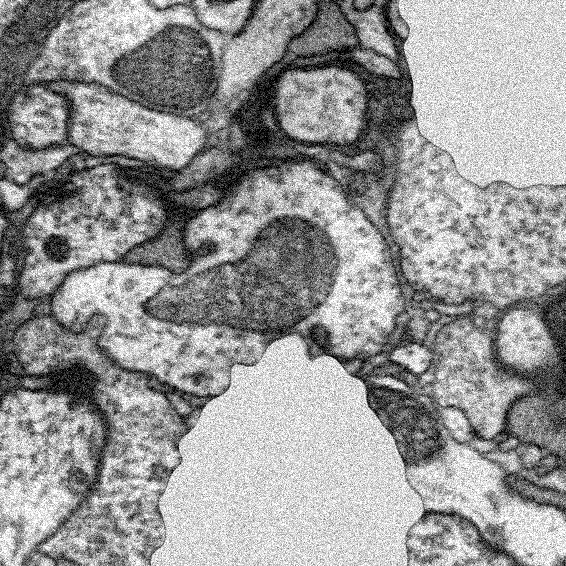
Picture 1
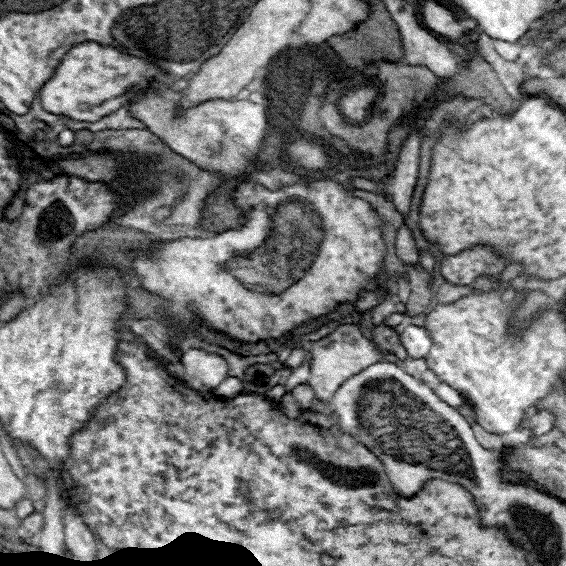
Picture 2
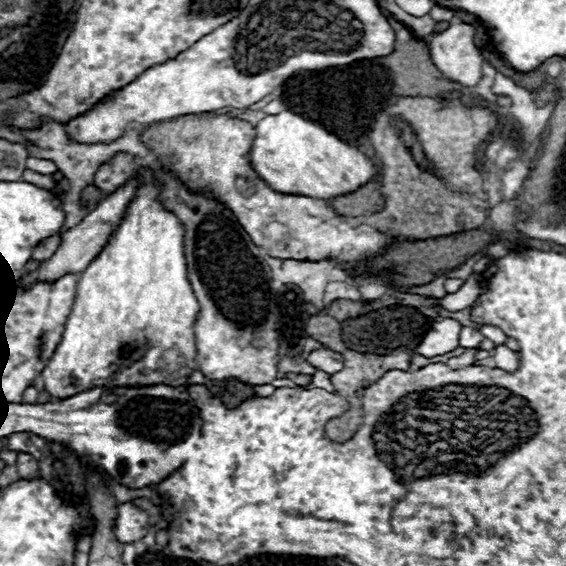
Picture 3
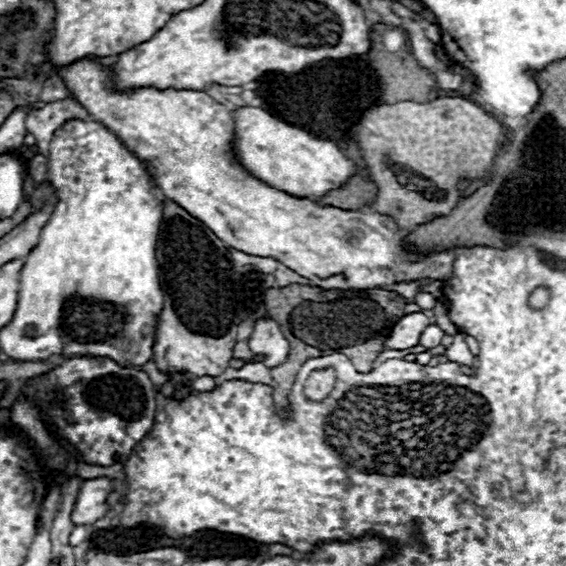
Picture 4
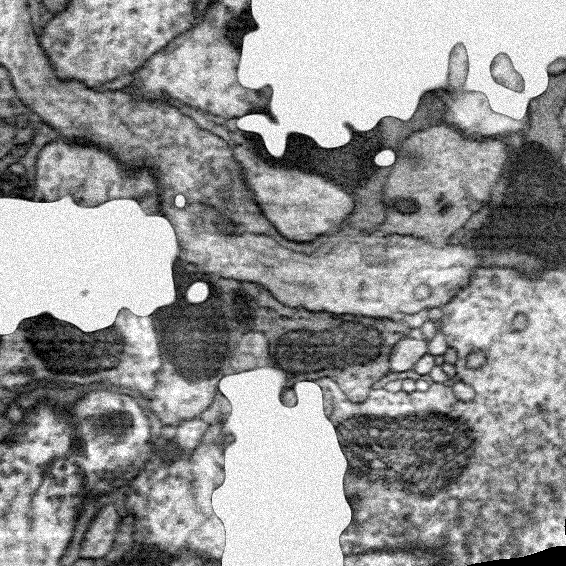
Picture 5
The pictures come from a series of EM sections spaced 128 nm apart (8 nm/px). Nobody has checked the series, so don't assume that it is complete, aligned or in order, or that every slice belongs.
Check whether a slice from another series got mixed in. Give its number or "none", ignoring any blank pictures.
none

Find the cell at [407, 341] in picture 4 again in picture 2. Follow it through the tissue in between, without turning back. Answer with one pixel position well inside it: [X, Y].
[335, 361]

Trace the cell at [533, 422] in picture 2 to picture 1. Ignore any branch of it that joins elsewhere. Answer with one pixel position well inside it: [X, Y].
[533, 455]

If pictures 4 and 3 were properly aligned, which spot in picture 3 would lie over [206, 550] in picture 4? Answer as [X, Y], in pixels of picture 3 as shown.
[262, 563]

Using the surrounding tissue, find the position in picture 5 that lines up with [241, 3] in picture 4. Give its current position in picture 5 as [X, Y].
[220, 34]

